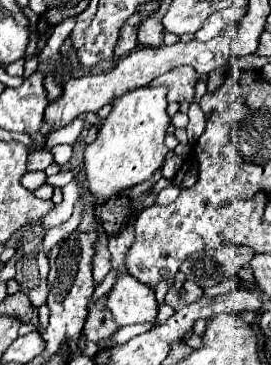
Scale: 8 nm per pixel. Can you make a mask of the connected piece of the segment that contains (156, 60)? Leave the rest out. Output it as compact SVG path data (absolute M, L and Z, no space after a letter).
M229 25L229 29L225 29L225 33L221 33L221 37L215 37L207 43L191 39L187 43L179 41L171 47L167 47L167 45L139 47L139 49L131 51L125 59L121 59L111 73L105 73L105 75L89 73L89 75L83 75L83 77L73 77L65 83L63 95L47 105L45 123L49 123L53 129L61 129L61 127L69 125L77 115L83 115L83 113L89 113L89 111L97 113L103 105L119 99L127 91L133 91L137 87L147 85L155 77L171 71L173 67L179 67L179 65L191 65L197 73L211 73L213 69L217 69L217 67L221 67L223 63L229 61L231 49L233 49L233 33L237 33L237 25Z

